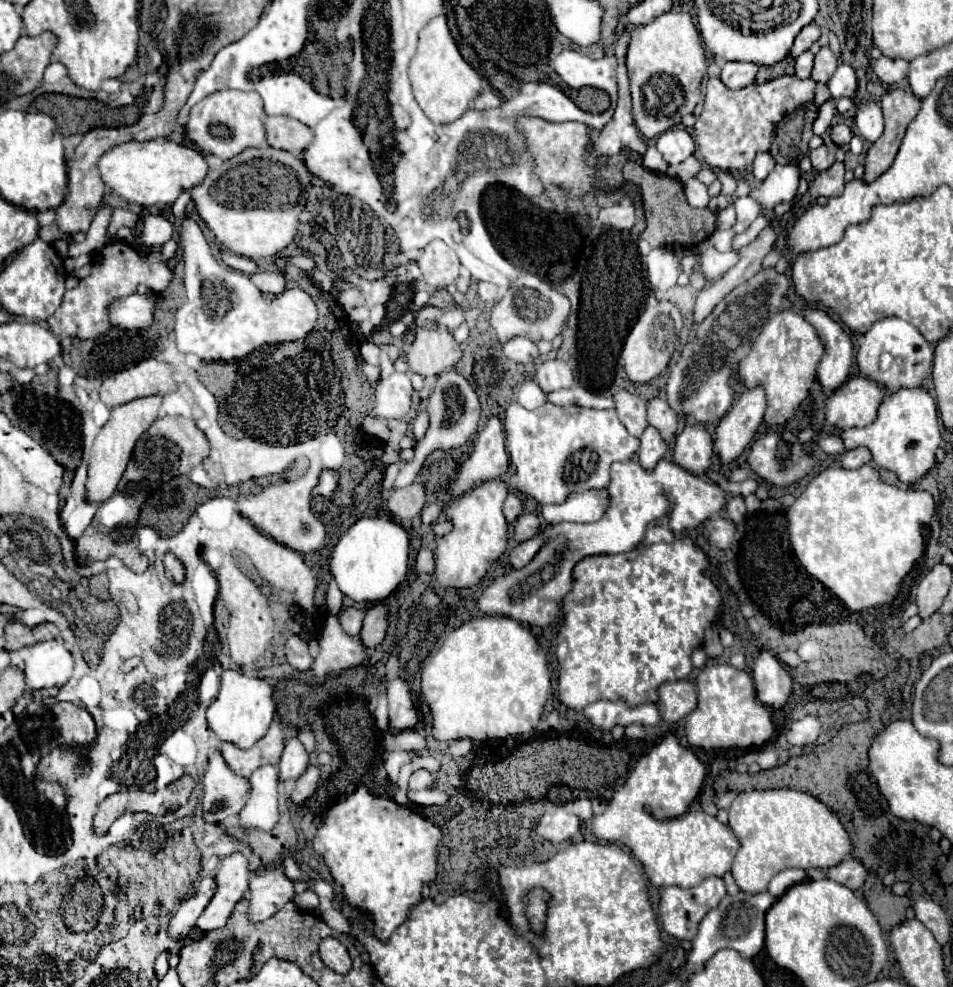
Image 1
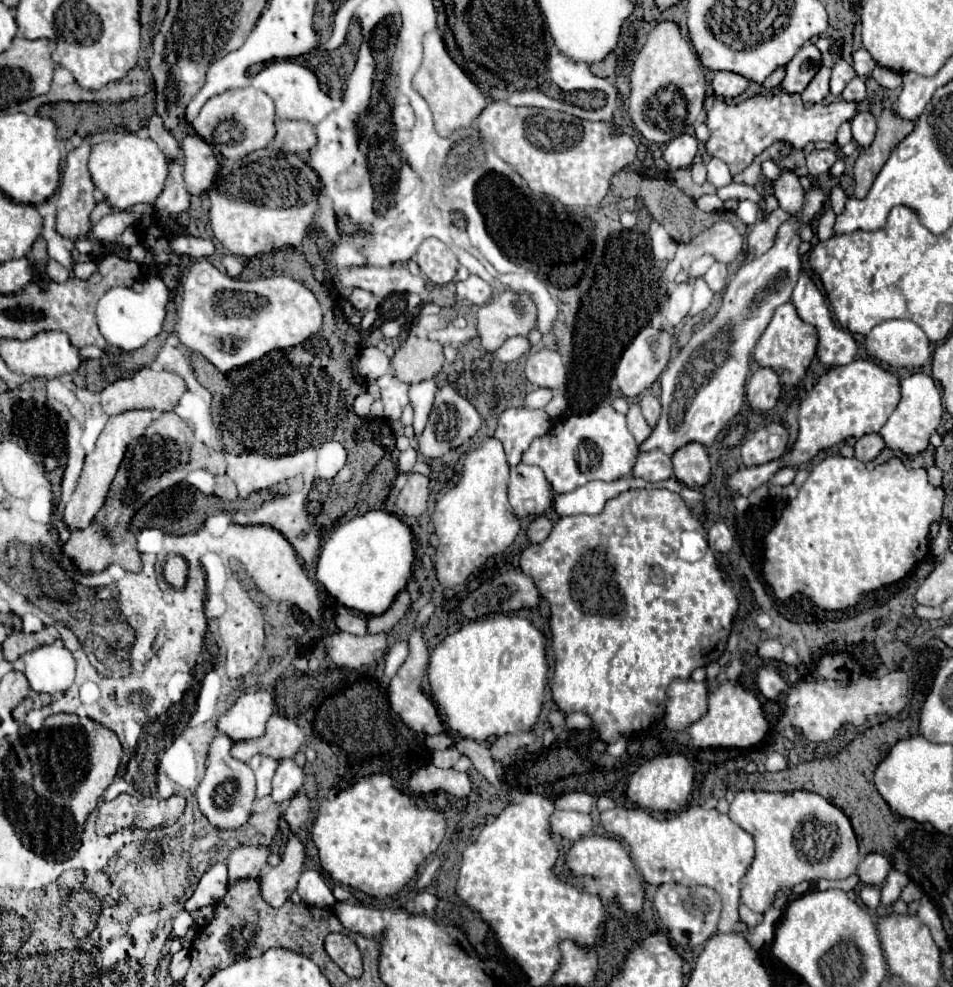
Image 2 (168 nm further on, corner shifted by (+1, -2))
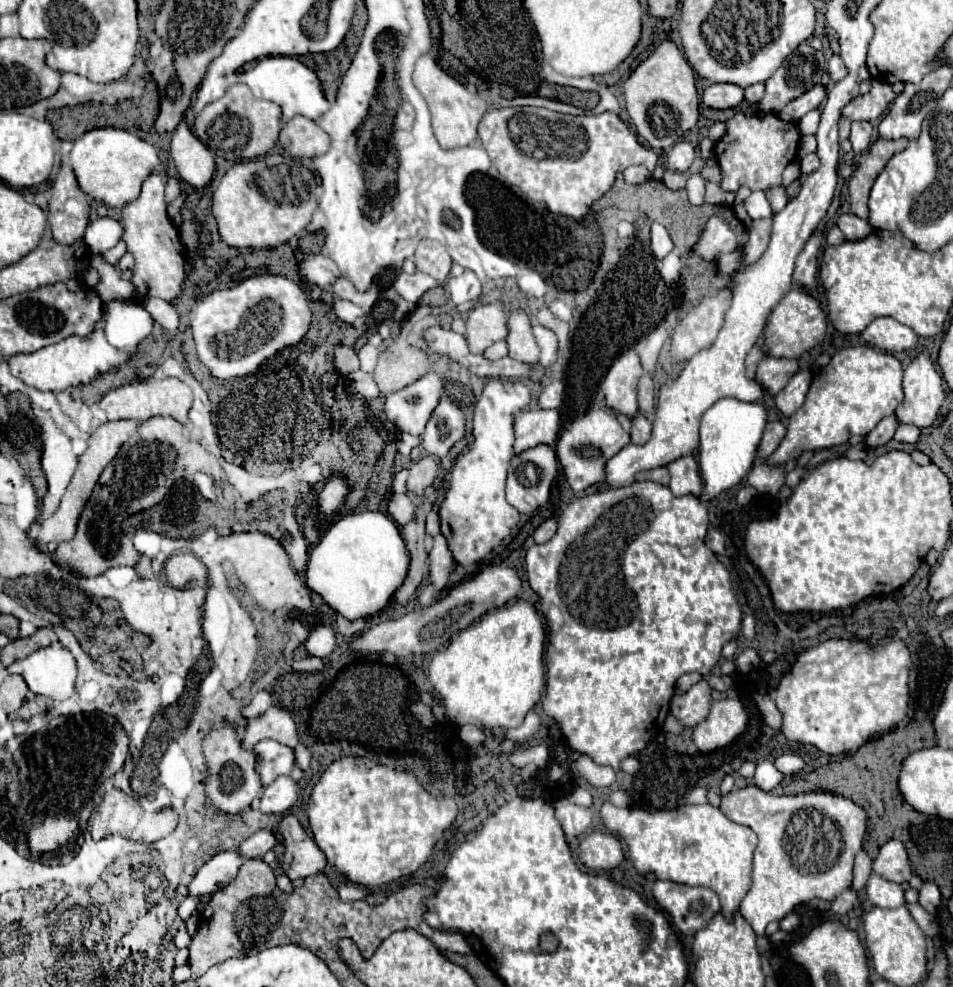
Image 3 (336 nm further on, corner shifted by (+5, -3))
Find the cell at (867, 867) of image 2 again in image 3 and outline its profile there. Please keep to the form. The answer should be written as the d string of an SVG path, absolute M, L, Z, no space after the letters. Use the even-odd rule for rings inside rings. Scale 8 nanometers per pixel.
M889 840L881 846L877 858L873 860L873 872L891 882L903 882L911 878L911 866L907 852L899 840Z

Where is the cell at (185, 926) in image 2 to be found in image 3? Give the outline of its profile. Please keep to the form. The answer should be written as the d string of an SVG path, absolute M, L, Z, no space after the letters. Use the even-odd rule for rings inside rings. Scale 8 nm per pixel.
M187 896L187 898L181 902L181 906L179 906L179 918L181 918L181 920L189 920L195 912L197 912L197 898Z

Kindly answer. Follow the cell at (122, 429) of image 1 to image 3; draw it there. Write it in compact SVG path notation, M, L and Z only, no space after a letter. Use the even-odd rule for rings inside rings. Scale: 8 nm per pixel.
M115 420L115 422L105 422L103 426L99 426L91 438L87 440L87 452L79 458L79 466L77 466L77 472L65 492L65 496L61 498L61 504L57 508L57 512L47 518L43 524L41 524L41 532L37 536L37 542L43 546L43 544L49 544L49 542L65 542L65 540L71 540L75 536L75 530L77 530L77 522L79 522L79 516L81 512L85 510L85 504L101 476L101 472L105 470L105 466L115 458L115 454L119 452L121 444L127 442L135 430L139 428L139 420Z

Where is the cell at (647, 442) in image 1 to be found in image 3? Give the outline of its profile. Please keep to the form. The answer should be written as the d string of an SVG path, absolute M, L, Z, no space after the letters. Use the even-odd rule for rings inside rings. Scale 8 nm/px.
M659 466L659 468L651 468L651 470L643 470L635 476L637 480L651 480L651 482L657 482L657 484L663 484L667 486L669 484L669 470L665 466Z

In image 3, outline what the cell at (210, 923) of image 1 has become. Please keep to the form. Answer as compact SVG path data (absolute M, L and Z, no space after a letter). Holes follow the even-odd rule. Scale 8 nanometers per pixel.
M259 830L241 842L239 854L247 860L251 860L251 858L261 860L265 856L265 852L269 852L273 846L275 846L275 836L269 830Z

